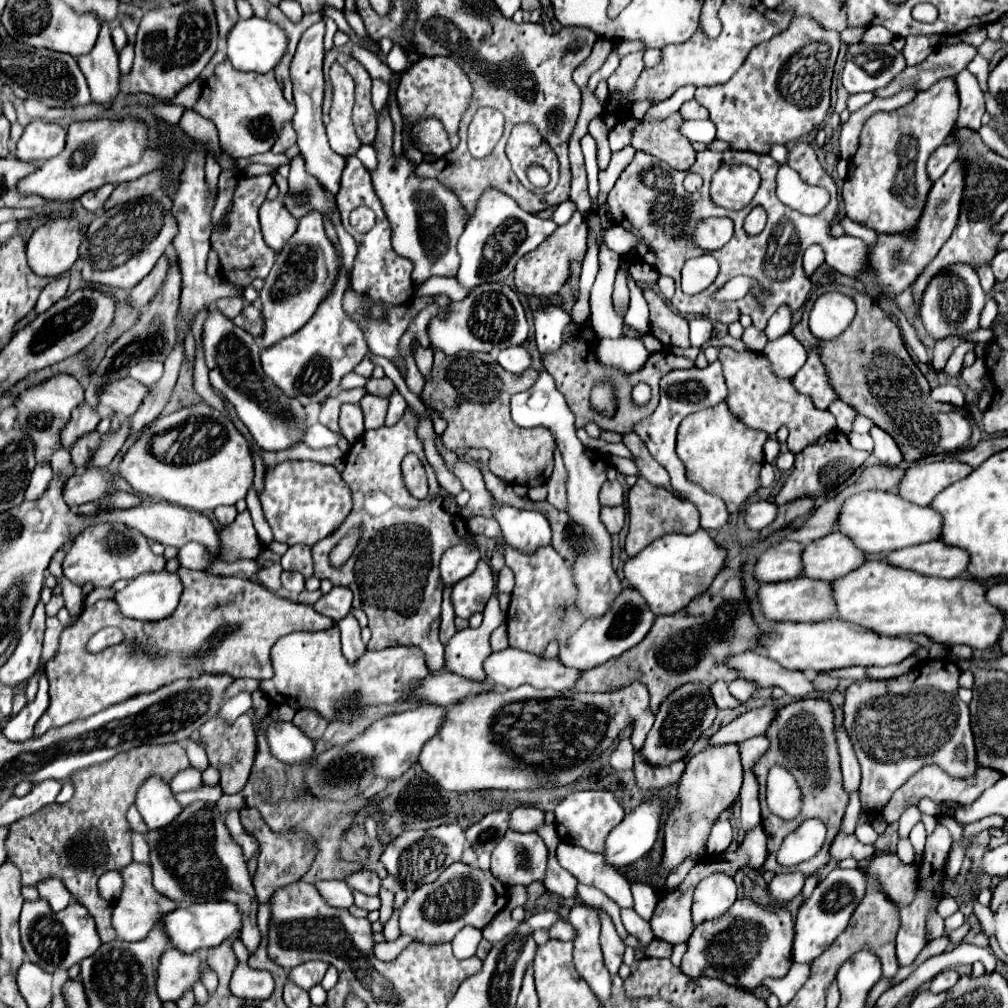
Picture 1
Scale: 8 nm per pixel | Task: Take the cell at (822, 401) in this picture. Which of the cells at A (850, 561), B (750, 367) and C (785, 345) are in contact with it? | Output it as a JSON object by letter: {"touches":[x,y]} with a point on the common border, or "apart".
{"A":"apart","B":{"touches":[807,396]},"C":{"touches":[802,366]}}

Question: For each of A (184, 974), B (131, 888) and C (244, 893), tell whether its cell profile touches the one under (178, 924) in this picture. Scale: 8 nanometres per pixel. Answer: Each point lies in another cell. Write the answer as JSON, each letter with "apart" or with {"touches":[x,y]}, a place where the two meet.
{"A":{"touches":[186,952]},"B":{"touches":[165,913]},"C":{"touches":[218,900]}}

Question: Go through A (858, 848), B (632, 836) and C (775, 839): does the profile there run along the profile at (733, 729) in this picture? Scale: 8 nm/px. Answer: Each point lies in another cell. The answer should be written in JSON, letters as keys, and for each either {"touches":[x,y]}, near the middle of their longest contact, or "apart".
{"A":"apart","B":"apart","C":{"touches":[771,722]}}

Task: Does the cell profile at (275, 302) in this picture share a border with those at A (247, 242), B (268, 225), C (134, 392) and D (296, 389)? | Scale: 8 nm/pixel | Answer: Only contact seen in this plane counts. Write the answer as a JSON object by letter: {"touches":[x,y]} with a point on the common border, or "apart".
{"A":{"touches":[272,266]},"B":{"touches":[289,237]},"C":"apart","D":{"touches":[325,295]}}

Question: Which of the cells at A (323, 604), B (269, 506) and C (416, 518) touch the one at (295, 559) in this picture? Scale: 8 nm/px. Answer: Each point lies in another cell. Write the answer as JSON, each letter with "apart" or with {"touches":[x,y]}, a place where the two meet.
{"A":"apart","B":{"touches":[301,544]},"C":{"touches":[312,561]}}

